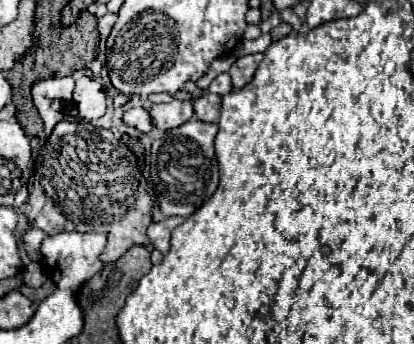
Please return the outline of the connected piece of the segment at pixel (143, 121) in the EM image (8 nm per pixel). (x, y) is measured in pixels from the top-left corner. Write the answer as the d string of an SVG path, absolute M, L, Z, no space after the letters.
M143 107L129 109L129 111L123 115L123 123L127 123L129 127L139 129L141 133L151 133L151 131L155 129L155 127L153 127L153 121L149 119L149 111L143 109Z

